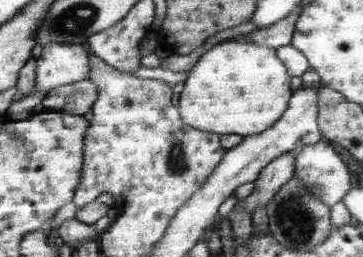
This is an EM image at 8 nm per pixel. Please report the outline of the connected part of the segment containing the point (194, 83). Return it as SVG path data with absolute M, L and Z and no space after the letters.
M238 38L219 42L207 50L186 74L182 91L176 96L181 122L194 130L205 130L206 133L218 135L238 134L244 137L263 133L275 125L281 114L288 109L288 100L292 96L290 78L285 65L275 56L275 49L241 42Z

